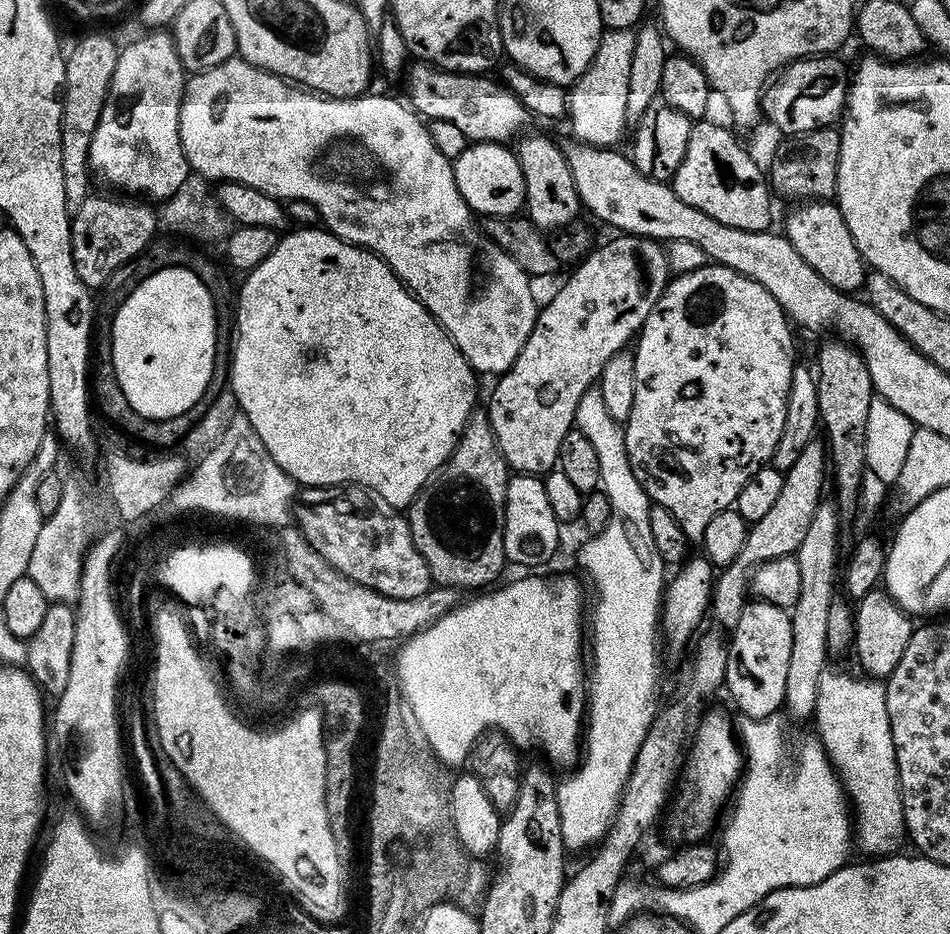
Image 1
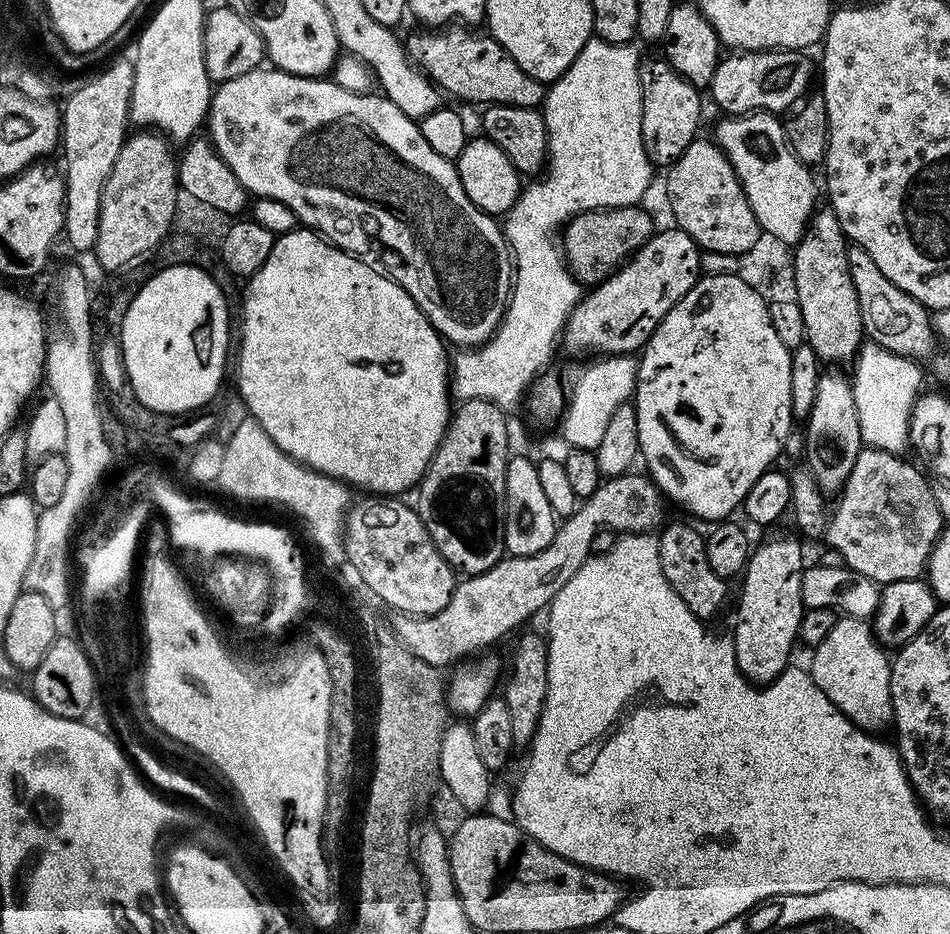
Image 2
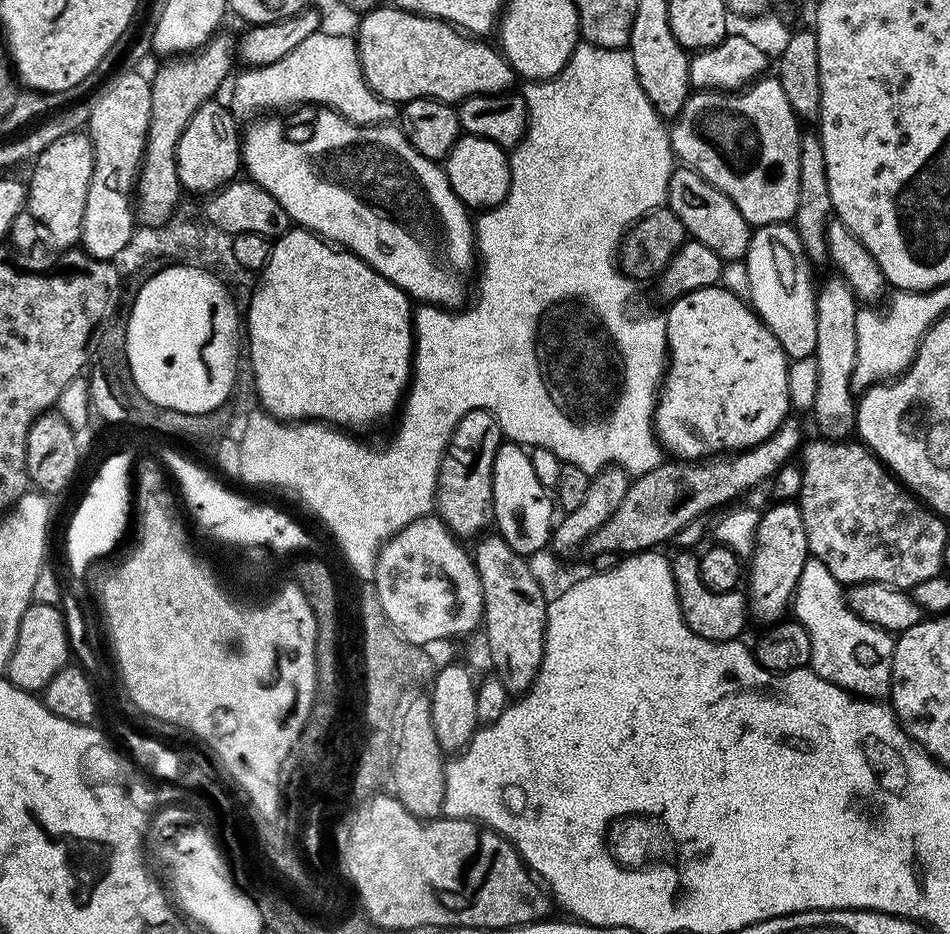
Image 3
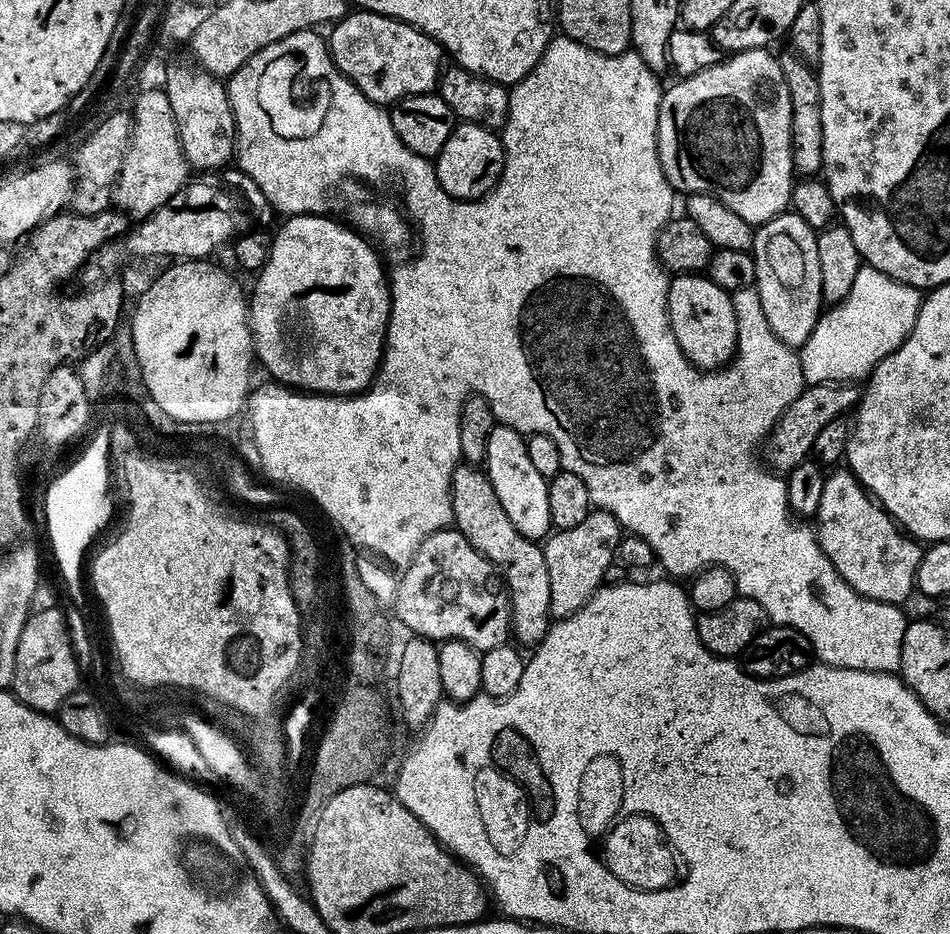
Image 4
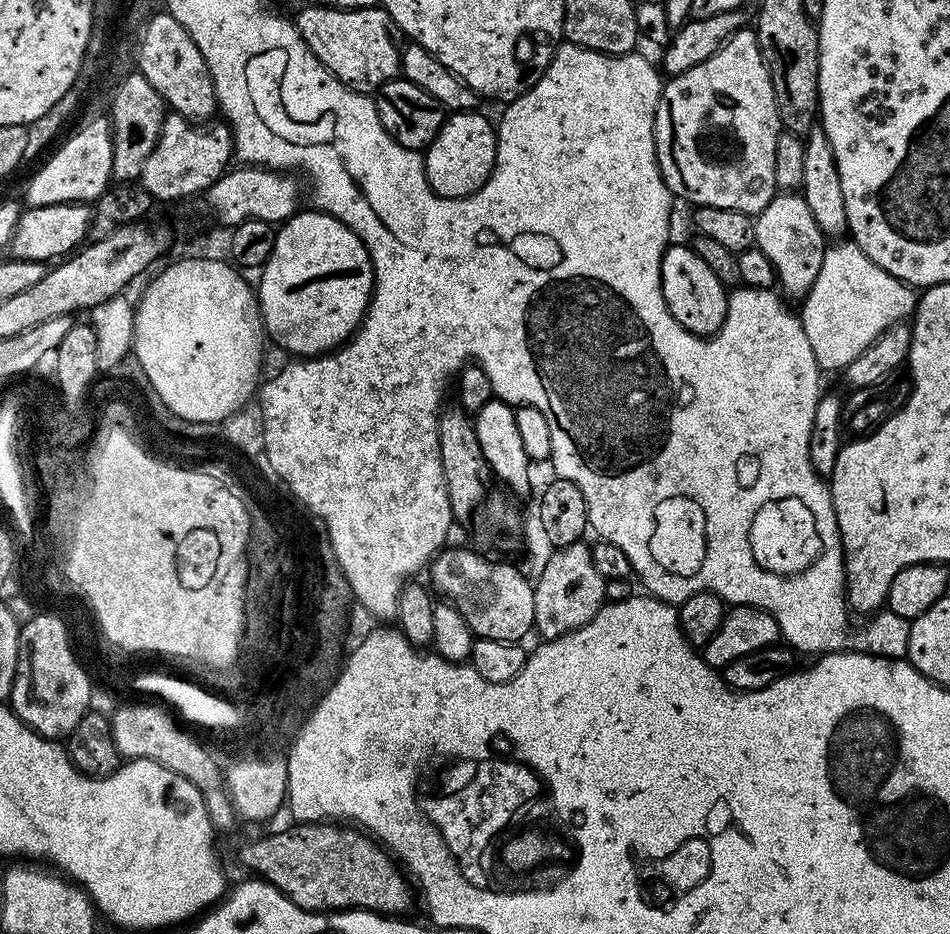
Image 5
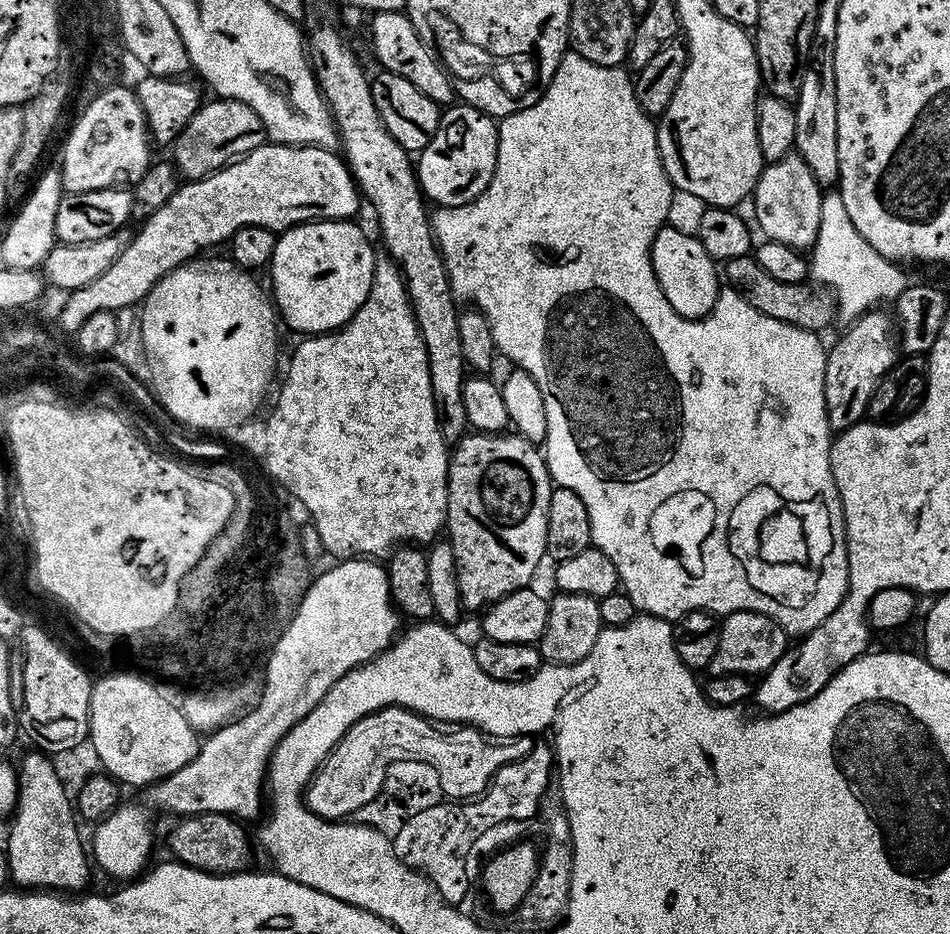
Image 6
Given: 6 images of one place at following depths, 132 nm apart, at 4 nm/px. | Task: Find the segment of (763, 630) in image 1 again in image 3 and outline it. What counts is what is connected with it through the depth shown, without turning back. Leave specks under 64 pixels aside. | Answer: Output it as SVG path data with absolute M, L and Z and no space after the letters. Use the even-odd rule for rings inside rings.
M772 502L768 509L760 512L755 556L756 564L746 568L746 595L751 615L755 619L757 616L760 620L768 620L764 622L779 621L789 611L800 575L810 558L802 510L796 502Z

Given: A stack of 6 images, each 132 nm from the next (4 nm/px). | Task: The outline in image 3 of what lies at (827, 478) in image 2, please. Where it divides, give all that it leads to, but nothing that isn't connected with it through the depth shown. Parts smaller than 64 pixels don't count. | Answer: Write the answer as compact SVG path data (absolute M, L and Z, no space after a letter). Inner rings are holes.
M839 274L819 285L816 293L816 321L818 342L816 343L816 386L810 400L810 413L816 419L816 428L821 437L830 441L843 441L856 431L857 397L854 395L852 375L858 358L858 330L856 313L858 301L850 286Z

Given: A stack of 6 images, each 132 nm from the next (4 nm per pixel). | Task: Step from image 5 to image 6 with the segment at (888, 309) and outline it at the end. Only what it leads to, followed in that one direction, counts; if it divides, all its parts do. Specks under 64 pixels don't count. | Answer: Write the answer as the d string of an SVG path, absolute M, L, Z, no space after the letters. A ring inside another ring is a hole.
M828 190L820 198L820 217L818 218L818 234L816 243L810 249L810 276L817 285L823 286L832 293L836 300L836 316L839 319L855 322L861 316L879 309L884 303L894 302L902 294L902 290L907 288L910 280L904 277L904 272L899 263L894 260L887 260L858 230L854 227L854 222L850 222L850 214L846 211L846 206L842 202L839 191Z

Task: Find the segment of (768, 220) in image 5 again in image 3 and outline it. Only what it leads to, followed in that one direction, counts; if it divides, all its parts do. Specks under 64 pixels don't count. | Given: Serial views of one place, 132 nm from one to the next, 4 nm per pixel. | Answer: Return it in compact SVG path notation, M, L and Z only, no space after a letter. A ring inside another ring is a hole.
M785 222L783 224L761 224L752 233L752 241L748 247L748 255L746 257L746 265L748 264L748 296L751 307L754 309L757 316L759 316L762 323L774 334L774 338L778 338L778 342L782 346L782 350L788 355L789 361L806 360L816 355L816 343L818 342L818 322L816 321L816 293L817 289L812 288L812 271L813 265L810 263L807 254L804 252L802 246L802 238L798 238L795 227L791 223Z

